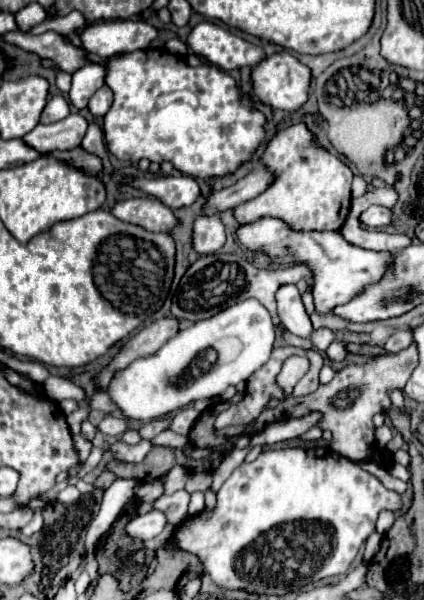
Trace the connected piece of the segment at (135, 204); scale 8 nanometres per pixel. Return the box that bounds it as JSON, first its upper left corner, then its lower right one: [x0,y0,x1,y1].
[112,199,178,233]

